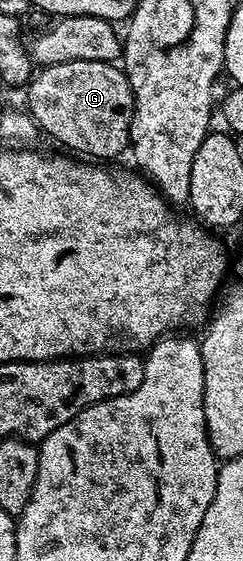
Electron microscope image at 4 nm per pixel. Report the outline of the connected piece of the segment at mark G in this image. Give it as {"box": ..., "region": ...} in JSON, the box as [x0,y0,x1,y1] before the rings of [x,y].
{"box":[27,61,133,159],"region":[[[98,61],[46,65],[30,80],[27,92],[27,112],[36,121],[38,130],[44,136],[46,133],[54,137],[59,144],[74,149],[69,150],[74,154],[105,159],[101,157],[117,157],[129,149],[133,88],[129,86],[124,68]]]}

